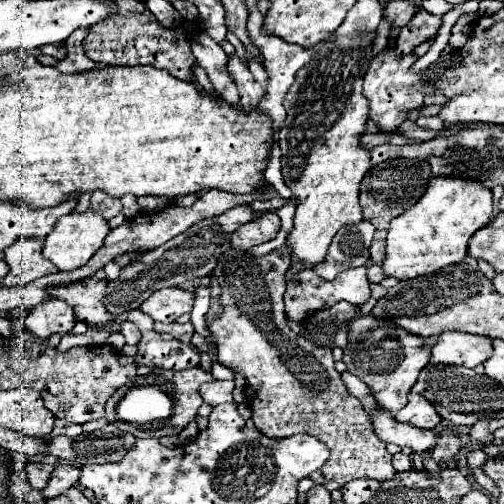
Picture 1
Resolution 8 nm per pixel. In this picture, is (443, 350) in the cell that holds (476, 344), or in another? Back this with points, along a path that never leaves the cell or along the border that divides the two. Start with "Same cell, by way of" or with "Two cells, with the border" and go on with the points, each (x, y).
Same cell, by way of (460, 345)

